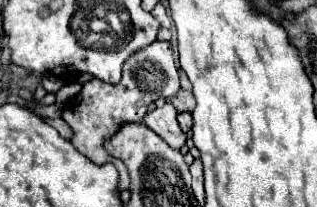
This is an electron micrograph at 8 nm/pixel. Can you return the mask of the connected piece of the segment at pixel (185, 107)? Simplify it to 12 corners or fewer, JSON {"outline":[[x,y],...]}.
{"outline":[[182,90],[170,100],[178,112],[194,110],[194,96]]}

